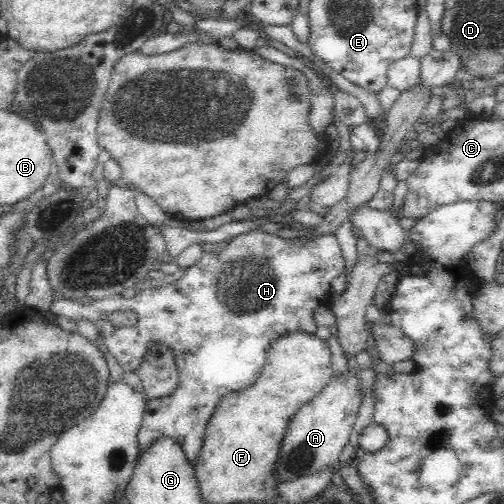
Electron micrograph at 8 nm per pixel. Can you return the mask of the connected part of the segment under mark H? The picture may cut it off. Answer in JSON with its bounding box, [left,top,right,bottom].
[49,231,344,465]

